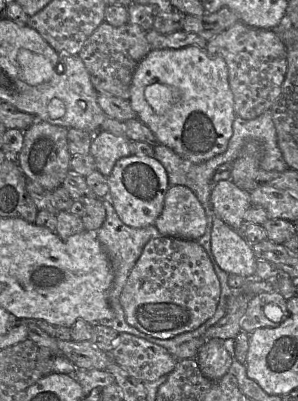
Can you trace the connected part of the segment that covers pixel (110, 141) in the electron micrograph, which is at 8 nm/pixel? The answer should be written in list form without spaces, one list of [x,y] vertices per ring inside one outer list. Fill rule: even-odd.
[[[98,131],[93,135],[90,152],[96,162],[97,171],[109,176],[115,163],[132,155],[130,140],[107,131]]]

